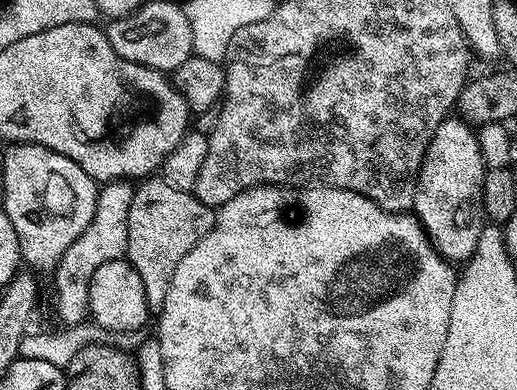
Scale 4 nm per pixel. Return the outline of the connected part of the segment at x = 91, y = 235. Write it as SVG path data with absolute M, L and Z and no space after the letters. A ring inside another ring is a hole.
M109 180L96 193L94 218L74 242L70 250L62 254L57 262L52 279L52 308L61 320L61 325L69 326L85 323L89 315L88 299L90 280L98 266L111 260L125 259L128 250L128 223L130 222L130 202L134 188L127 180Z

